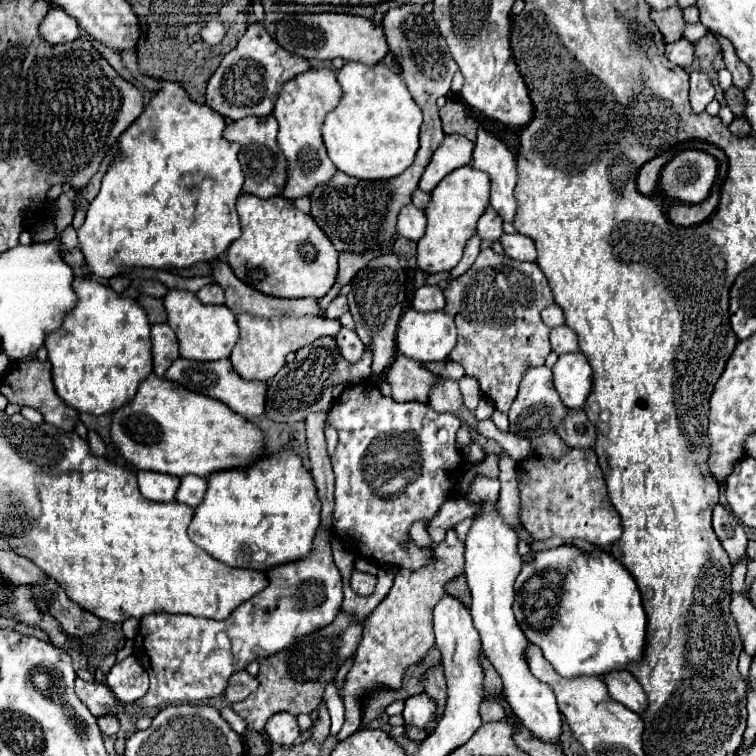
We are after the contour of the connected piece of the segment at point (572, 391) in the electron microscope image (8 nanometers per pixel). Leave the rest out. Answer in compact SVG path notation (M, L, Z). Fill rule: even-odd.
M582 352L562 354L552 368L554 386L568 408L582 408L592 392L592 368Z

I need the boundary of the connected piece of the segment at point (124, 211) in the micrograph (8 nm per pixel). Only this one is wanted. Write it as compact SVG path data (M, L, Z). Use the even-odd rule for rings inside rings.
M160 80L160 90L152 96L152 100L144 108L144 112L120 136L120 140L118 140L120 150L118 150L116 158L112 160L112 164L108 166L106 174L102 176L102 188L100 188L98 196L90 202L86 222L78 230L80 250L84 252L86 262L92 268L92 274L102 276L102 278L112 278L120 270L132 268L132 266L148 266L148 268L176 266L176 268L188 268L188 266L192 266L196 262L210 262L210 260L218 258L240 236L240 220L238 220L238 212L236 212L236 198L238 198L238 194L242 190L242 182L244 182L244 178L242 178L242 166L238 162L240 146L236 146L234 142L228 142L224 138L224 128L226 128L226 120L224 120L222 114L216 114L210 106L196 104L188 96L188 92L182 88L182 84L170 82L170 80Z

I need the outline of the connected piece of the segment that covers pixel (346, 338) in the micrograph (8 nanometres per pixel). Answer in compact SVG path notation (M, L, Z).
M342 328L338 334L336 334L336 340L338 340L338 346L340 346L340 352L342 356L354 364L362 358L364 354L364 344L360 342L360 338L356 336L354 330L348 330L348 328Z

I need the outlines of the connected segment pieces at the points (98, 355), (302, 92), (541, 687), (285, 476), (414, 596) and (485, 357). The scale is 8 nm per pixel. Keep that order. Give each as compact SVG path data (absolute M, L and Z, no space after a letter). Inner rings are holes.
M76 278L76 308L62 326L46 336L52 380L58 396L78 412L100 416L128 404L142 382L152 374L150 322L136 300L116 294L110 286Z
M326 68L308 70L282 86L282 92L278 94L274 108L274 118L280 124L278 146L288 160L286 188L282 192L286 198L296 200L310 196L316 186L330 182L332 176L338 172L326 154L326 146L322 140L322 124L328 112L332 112L338 106L340 96L342 90L336 82L336 74Z
M476 478L466 494L470 502L482 504L484 508L476 514L474 524L466 538L466 580L472 592L470 614L474 618L476 630L480 632L486 658L492 662L496 672L502 676L504 696L514 716L540 740L558 742L562 716L556 706L554 692L544 682L532 676L530 666L526 662L528 640L524 638L524 632L520 630L514 618L514 610L512 610L514 596L516 596L514 582L522 568L522 556L518 556L518 550L516 550L516 544L518 544L516 532L510 526L506 526L496 514L498 490L500 490L498 480Z
M282 450L278 454L268 454L268 458L240 470L216 472L208 478L208 490L204 502L196 508L192 524L188 528L190 540L204 548L212 558L232 566L232 568L252 568L252 570L268 570L280 564L296 562L306 558L312 550L312 540L320 524L320 500L316 496L316 486L312 474L302 466L298 454L290 450ZM250 553L250 560L240 560Z
M448 530L446 538L440 544L434 544L430 538L420 538L420 546L434 546L436 558L416 570L398 570L394 578L394 586L388 592L388 596L378 604L378 608L368 616L362 642L356 650L354 664L348 672L346 684L342 688L342 700L346 708L346 720L336 736L336 740L348 738L352 732L360 728L360 696L368 692L370 688L384 684L390 688L400 688L406 670L412 664L420 664L422 658L428 654L428 650L434 646L434 630L432 630L432 610L440 602L440 598L446 596L446 584L460 574L464 574L464 542L456 538L454 530Z
M484 248L472 268L448 282L444 296L446 308L458 328L458 342L450 360L460 362L468 376L480 380L480 388L500 414L508 414L516 400L520 378L528 366L542 366L550 354L550 328L542 322L540 312L554 304L552 288L536 262L518 262L506 254Z

